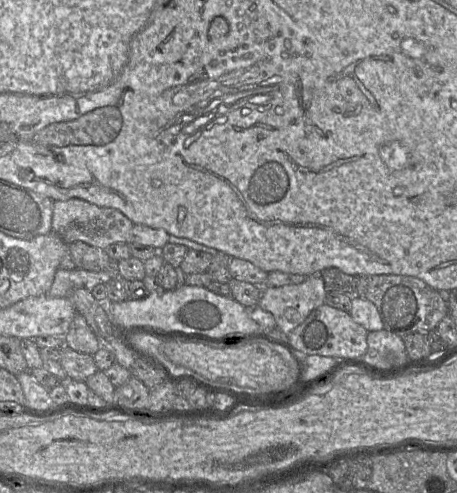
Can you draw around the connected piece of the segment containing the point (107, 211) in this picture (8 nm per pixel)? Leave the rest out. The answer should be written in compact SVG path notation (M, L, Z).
M78 198L53 202L52 232L59 235L67 244L82 241L106 249L115 243L127 243L133 226L134 223L115 208L100 207Z

